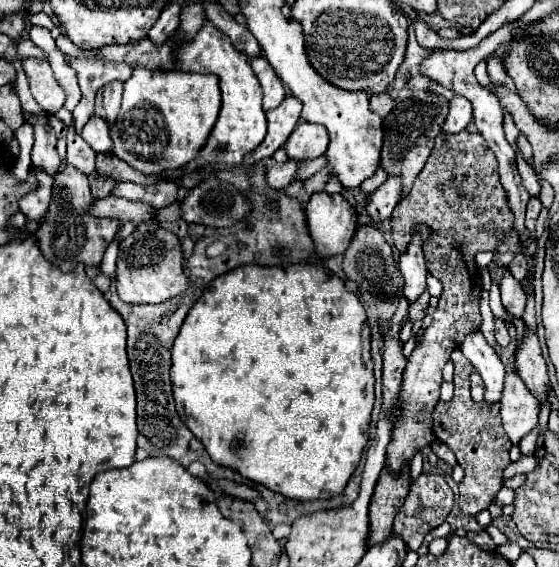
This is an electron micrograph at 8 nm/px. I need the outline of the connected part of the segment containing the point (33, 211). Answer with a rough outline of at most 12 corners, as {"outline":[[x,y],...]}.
{"outline":[[30,165],[38,181],[34,193],[18,201],[30,221],[48,211],[54,179]]}

